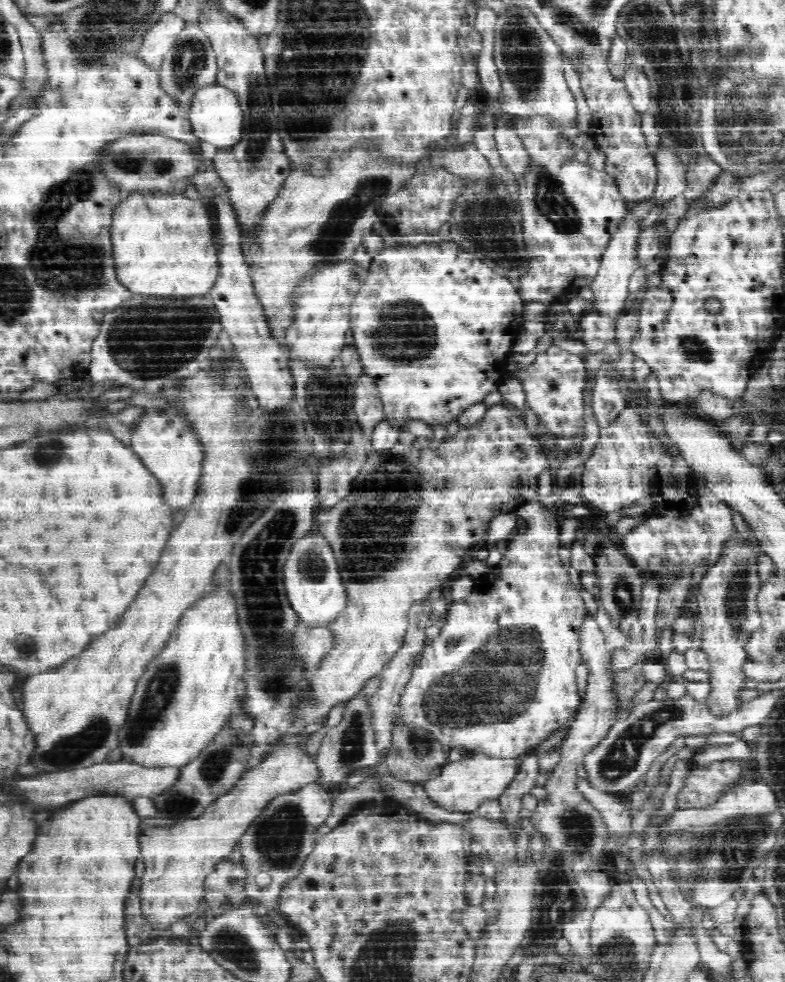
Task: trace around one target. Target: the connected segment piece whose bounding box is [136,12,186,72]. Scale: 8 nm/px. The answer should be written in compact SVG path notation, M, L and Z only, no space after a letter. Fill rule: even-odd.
M166 13L143 38L142 46L137 52L140 60L153 71L159 71L164 57L174 50L177 36L185 27L185 20L177 14Z

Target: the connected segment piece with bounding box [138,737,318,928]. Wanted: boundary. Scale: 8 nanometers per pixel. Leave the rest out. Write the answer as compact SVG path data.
M290 737L276 743L287 747L274 750L265 761L244 772L234 788L215 800L202 816L176 822L174 825L150 821L138 824L140 856L146 865L138 893L144 916L152 926L168 928L178 919L182 919L182 916L186 916L186 912L196 912L204 896L204 878L220 862L228 861L231 852L238 851L241 836L246 834L250 824L264 810L264 806L278 794L316 781L316 763L297 745L305 739Z

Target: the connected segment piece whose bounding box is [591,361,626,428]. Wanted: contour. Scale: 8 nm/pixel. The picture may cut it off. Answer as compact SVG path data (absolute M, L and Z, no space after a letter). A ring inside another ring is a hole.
M608 361L596 371L597 381L593 388L591 406L600 428L610 426L610 423L614 422L626 408L626 401L622 398L622 394L619 394L616 383L610 377L606 377L606 370L612 366L615 366L614 361Z

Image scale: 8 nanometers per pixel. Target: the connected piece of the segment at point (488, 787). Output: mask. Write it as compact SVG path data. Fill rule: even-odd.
M473 753L460 762L447 762L441 767L440 776L424 784L428 797L436 806L448 812L476 813L485 800L494 800L508 788L516 776L518 759L495 759L484 753Z

